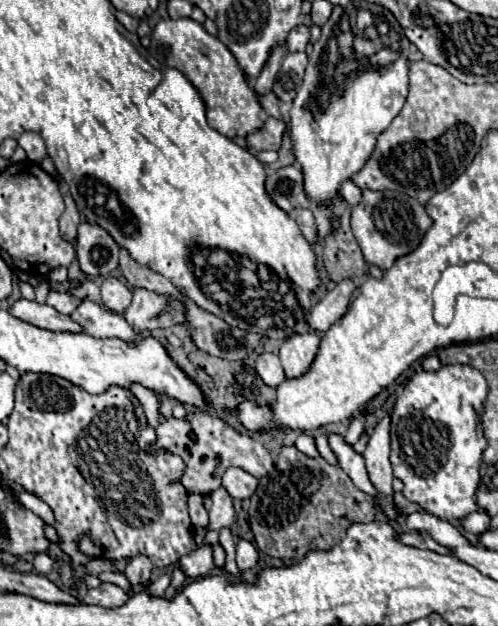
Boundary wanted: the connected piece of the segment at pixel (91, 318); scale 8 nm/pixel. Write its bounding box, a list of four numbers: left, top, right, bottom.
[71,302,137,342]

